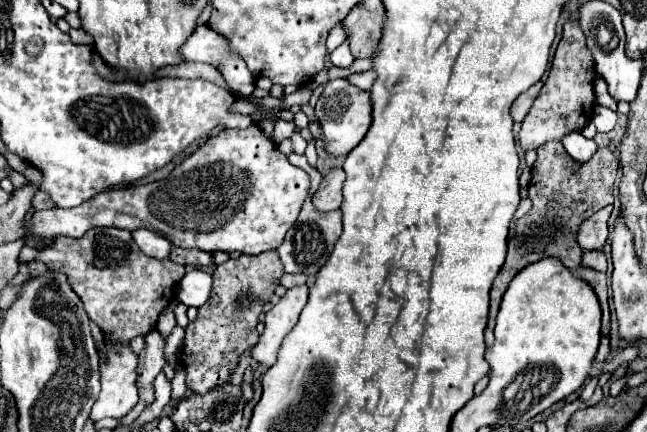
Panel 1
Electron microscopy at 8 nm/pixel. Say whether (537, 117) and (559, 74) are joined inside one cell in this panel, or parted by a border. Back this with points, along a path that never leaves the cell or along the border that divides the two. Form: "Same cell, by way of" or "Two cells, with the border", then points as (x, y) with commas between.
Same cell, by way of (549, 114), (554, 107), (562, 92)

